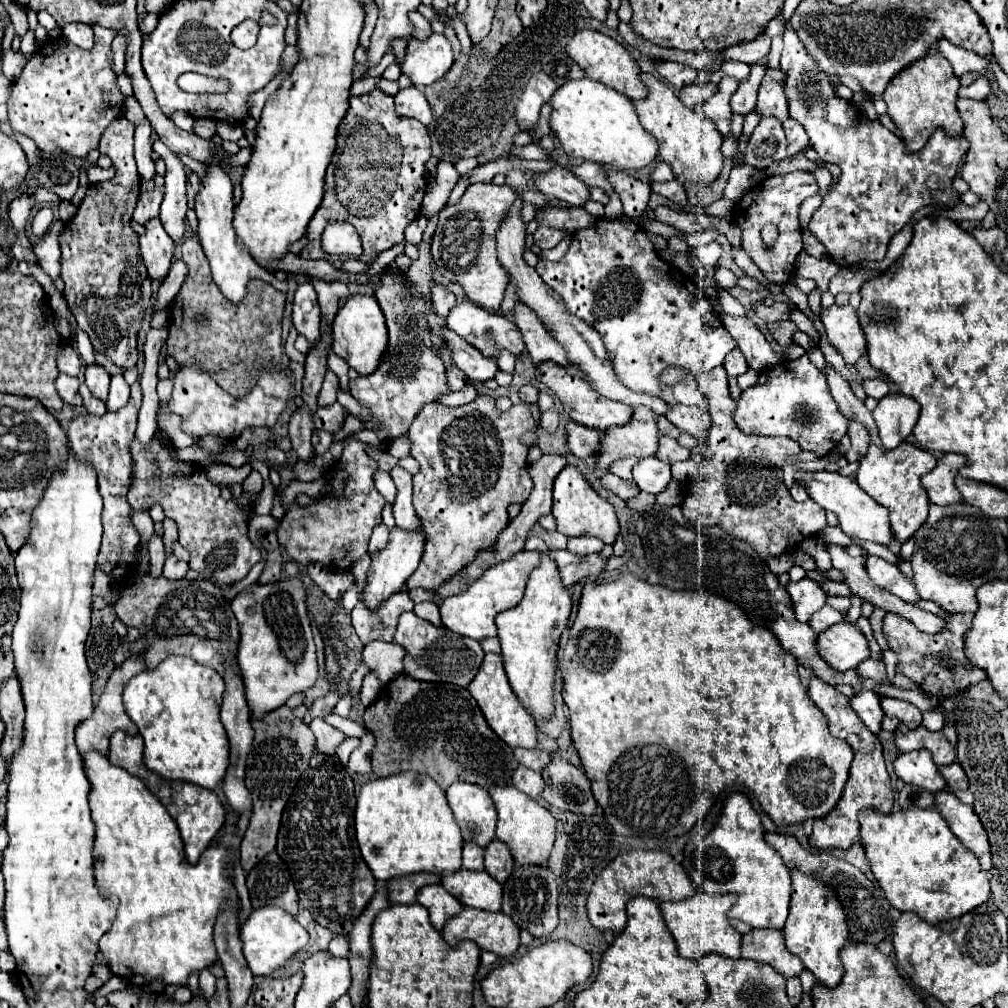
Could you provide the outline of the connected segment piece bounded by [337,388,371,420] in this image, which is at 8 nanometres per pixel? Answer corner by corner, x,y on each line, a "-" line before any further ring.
337,390
337,402
345,408
345,410
349,410
351,414
355,414
355,416
361,416
361,418
365,418
365,420
369,420
371,418
371,414
369,414
369,410
367,408
363,408
349,392
345,392
345,390

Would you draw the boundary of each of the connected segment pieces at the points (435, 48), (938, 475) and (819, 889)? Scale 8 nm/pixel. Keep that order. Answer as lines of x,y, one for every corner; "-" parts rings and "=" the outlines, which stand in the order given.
431,34
427,40
411,38
407,42
405,58
399,62
413,86
429,86
441,80
453,64
453,50
443,34
=
943,454
937,460
937,466
921,478
921,484
927,490
929,500
933,504
947,506
947,504
963,502
959,490
953,484
953,478
957,476
957,468
959,468
957,464
959,464
957,454
=
791,870
791,908
789,918
783,926
783,936
787,950
795,954
809,972
813,972
819,984
827,988
835,988
839,984
839,980
843,978
839,950
847,942
849,932
843,906
839,904
831,888
811,876
803,876
803,872

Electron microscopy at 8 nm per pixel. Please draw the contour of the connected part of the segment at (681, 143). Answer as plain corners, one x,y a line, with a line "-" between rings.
641,74
641,80
649,88
649,96
645,100
637,100
633,104
635,104
637,116
643,124
643,128
653,138
657,138
657,144
659,144
657,158
671,166
675,178
681,180
683,186
693,182
701,188
707,188
711,182
715,182
719,178
721,168
723,168
723,154
721,154
723,136
721,136
721,132
717,132
715,124
709,118
701,116
695,110
685,108
667,84
659,82
651,74

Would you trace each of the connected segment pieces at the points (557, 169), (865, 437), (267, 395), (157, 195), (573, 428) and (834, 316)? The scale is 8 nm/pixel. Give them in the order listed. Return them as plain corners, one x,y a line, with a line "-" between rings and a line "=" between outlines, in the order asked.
555,164
549,172
535,174
535,186
543,194
563,200
569,206
585,206
585,202
589,200
589,188
585,188
585,184
577,180
577,176
573,176
559,164
=
849,422
849,438
851,438
851,448
845,454
845,458
849,462
859,462
869,448
869,434
867,434
865,426
861,426
857,422
=
181,368
179,374
175,374
175,378
173,378
173,394
171,394
171,400
169,400
169,410
183,416
183,430
187,434
191,434
199,446
203,446
211,454
217,454
217,452
221,452
221,446
225,444
227,436
237,438
249,426
273,426
277,422
279,414
287,408
287,402
291,398
291,388
293,386
291,386
291,380
287,376
289,372
291,370
287,370
287,368
281,368
281,370
275,370
275,372
273,370
271,372
263,370
259,384
247,396
233,398
213,382
209,372
199,372
197,368
=
157,186
151,192
143,192
139,196
139,202
137,202
133,220
137,220
139,224
145,224
147,220
159,216
159,206
161,206
163,194
165,194
165,190
163,188
157,188
=
569,420
565,424
565,432
567,432
567,446
569,446
569,452
577,458
593,458
593,454
597,452
599,444
601,444
601,432
599,430
593,430
593,428
587,428
587,426
581,426
581,424
575,424
573,420
=
829,306
819,310
819,318
825,326
829,344
843,356
847,366
853,366
865,354
865,334
859,326
857,312
847,306

